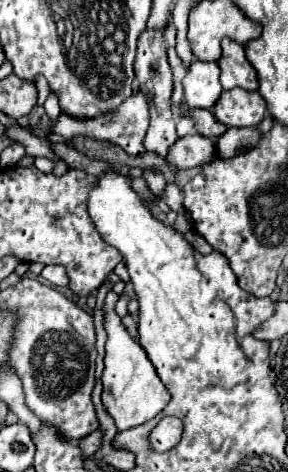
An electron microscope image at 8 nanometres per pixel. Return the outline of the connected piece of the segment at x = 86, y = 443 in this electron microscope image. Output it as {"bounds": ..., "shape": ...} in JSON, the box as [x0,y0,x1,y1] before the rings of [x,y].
{"bounds":[80,428,102,455],"shape":[[[98,428],[94,432],[85,436],[80,441],[80,447],[85,455],[92,455],[97,452],[102,444],[102,432]]]}

